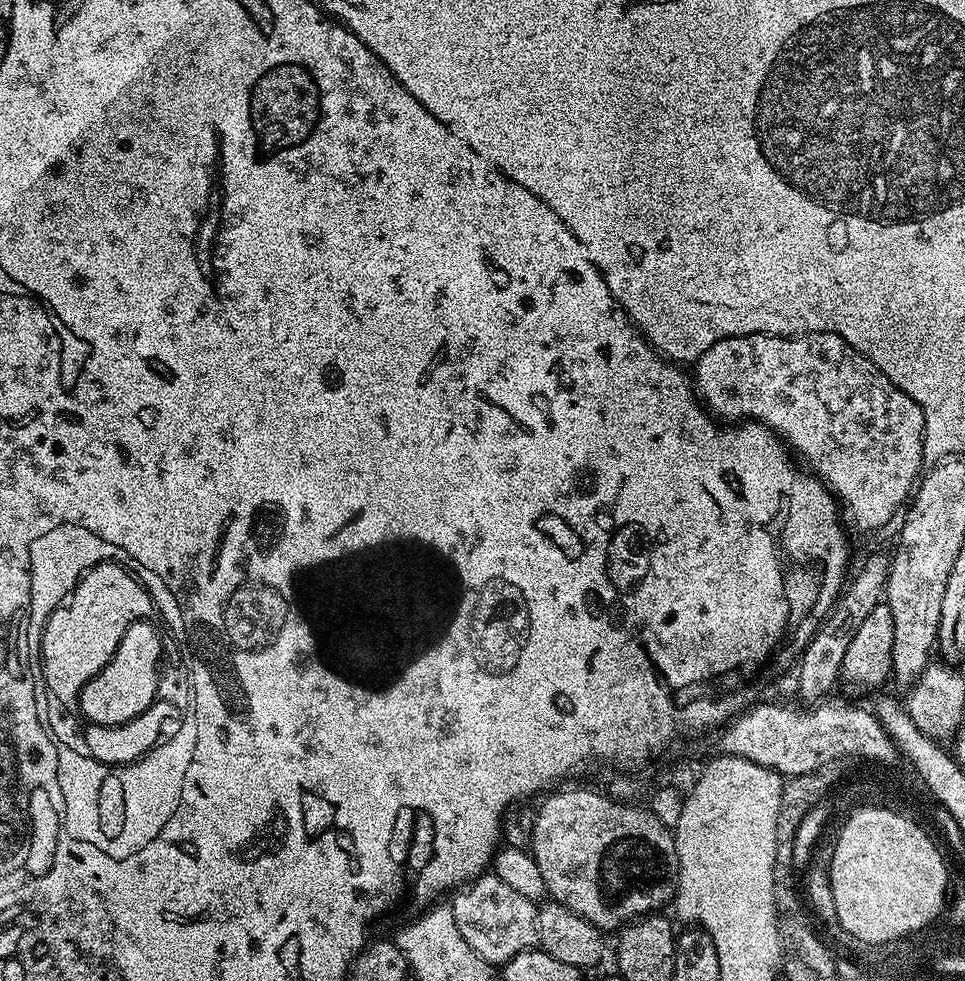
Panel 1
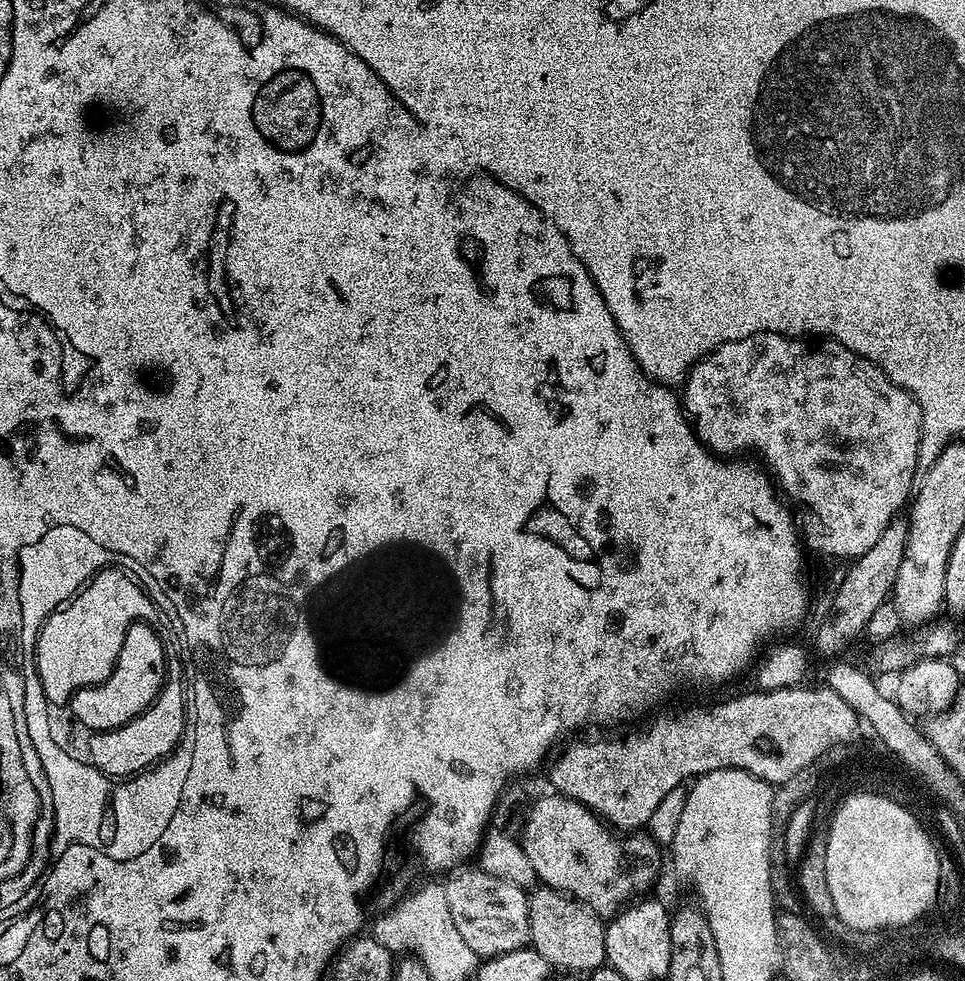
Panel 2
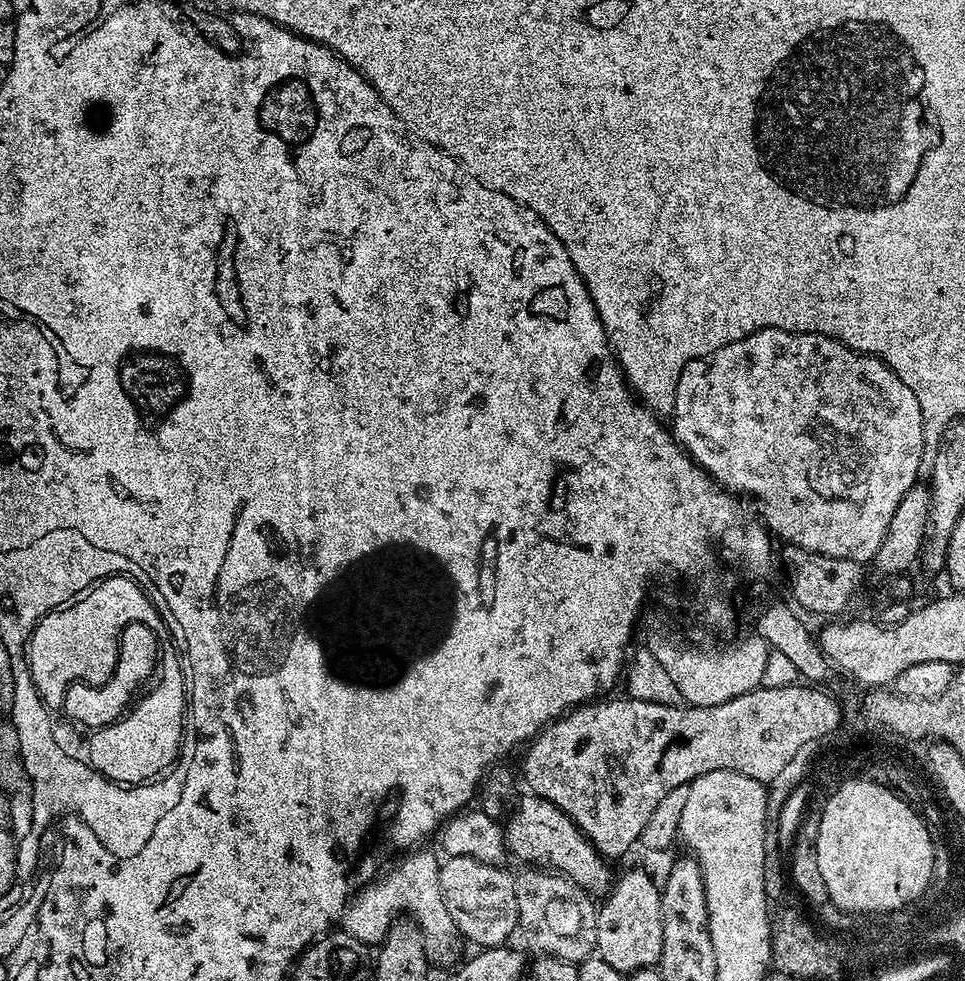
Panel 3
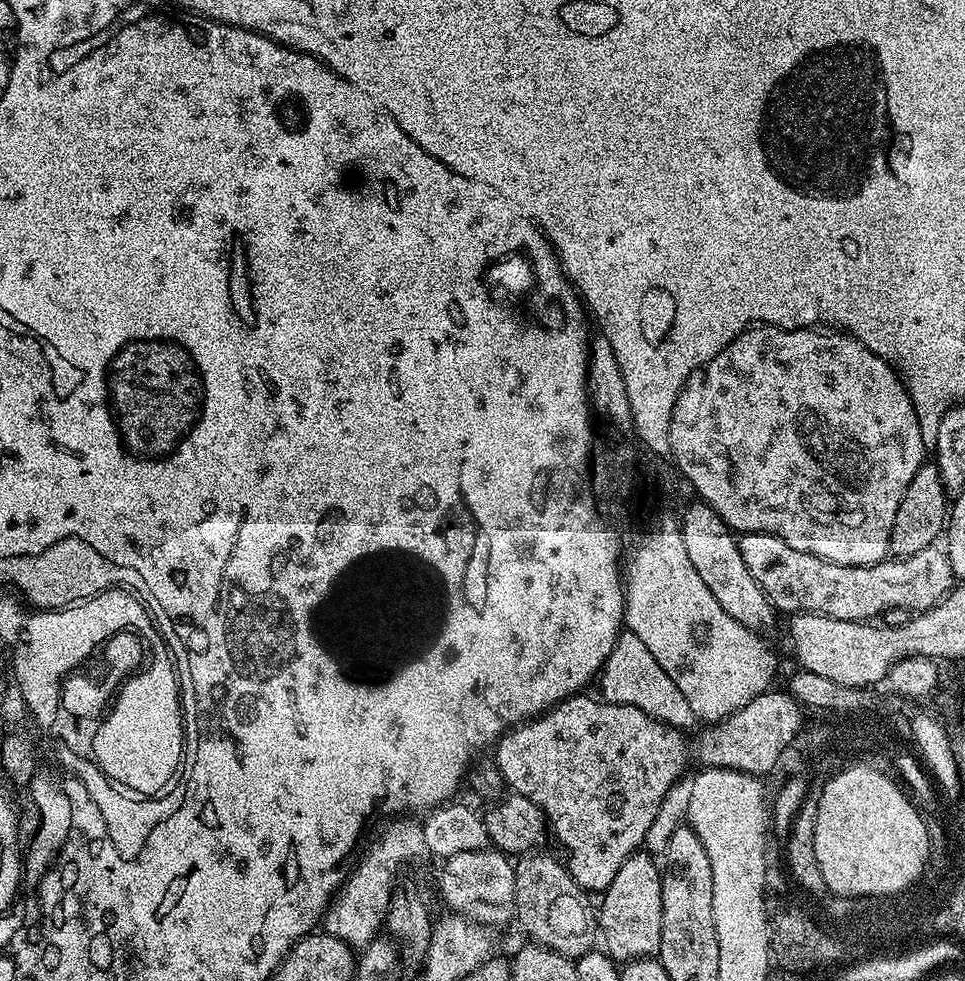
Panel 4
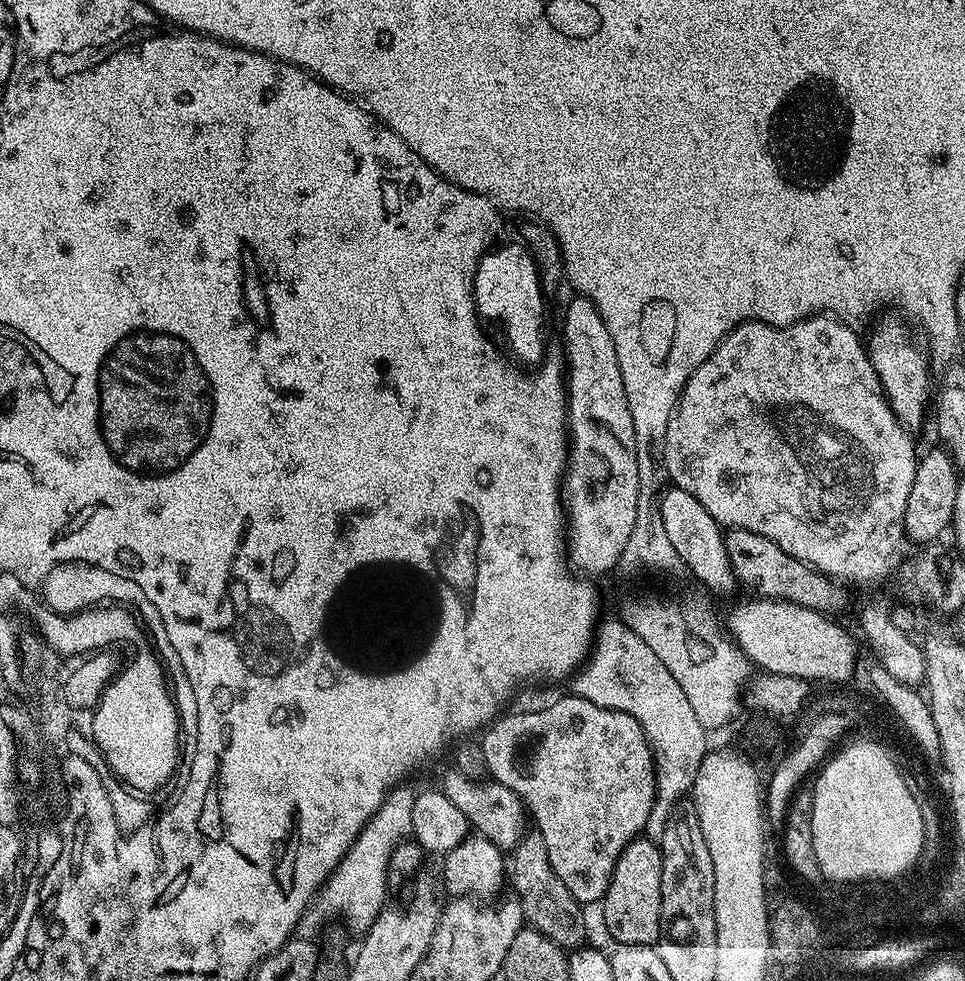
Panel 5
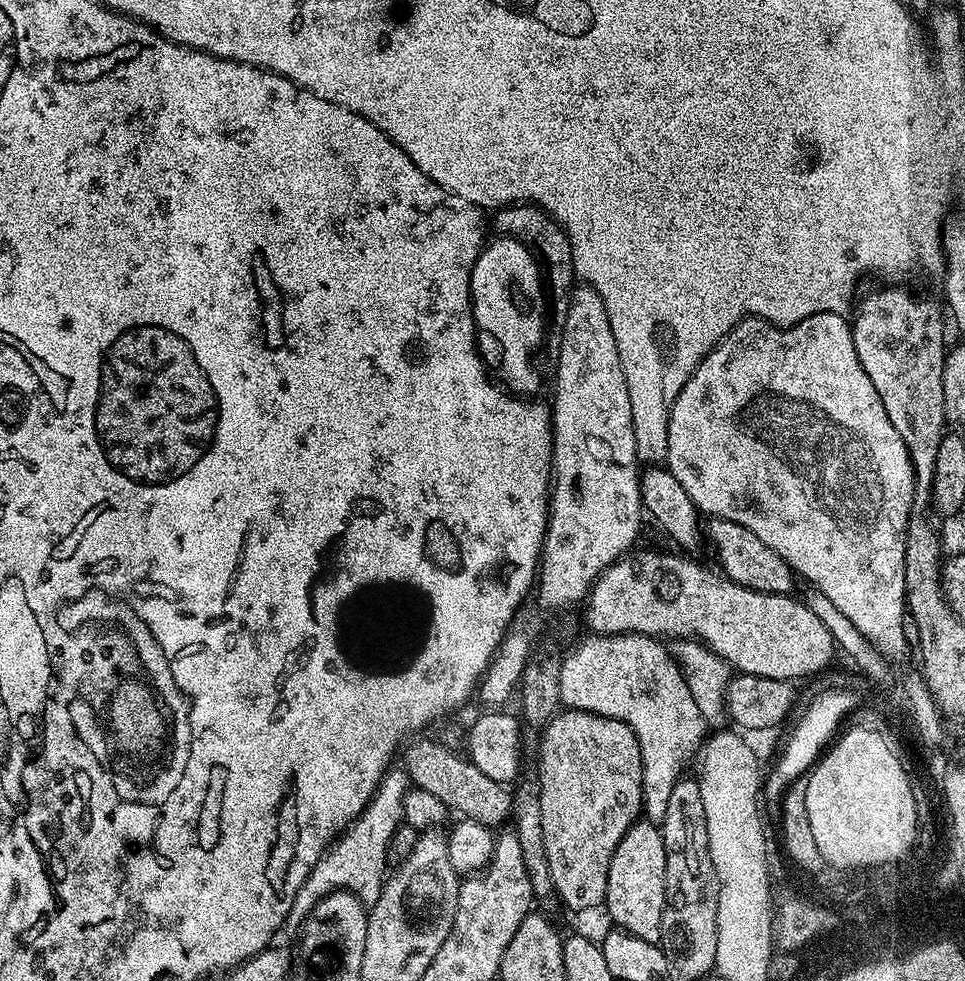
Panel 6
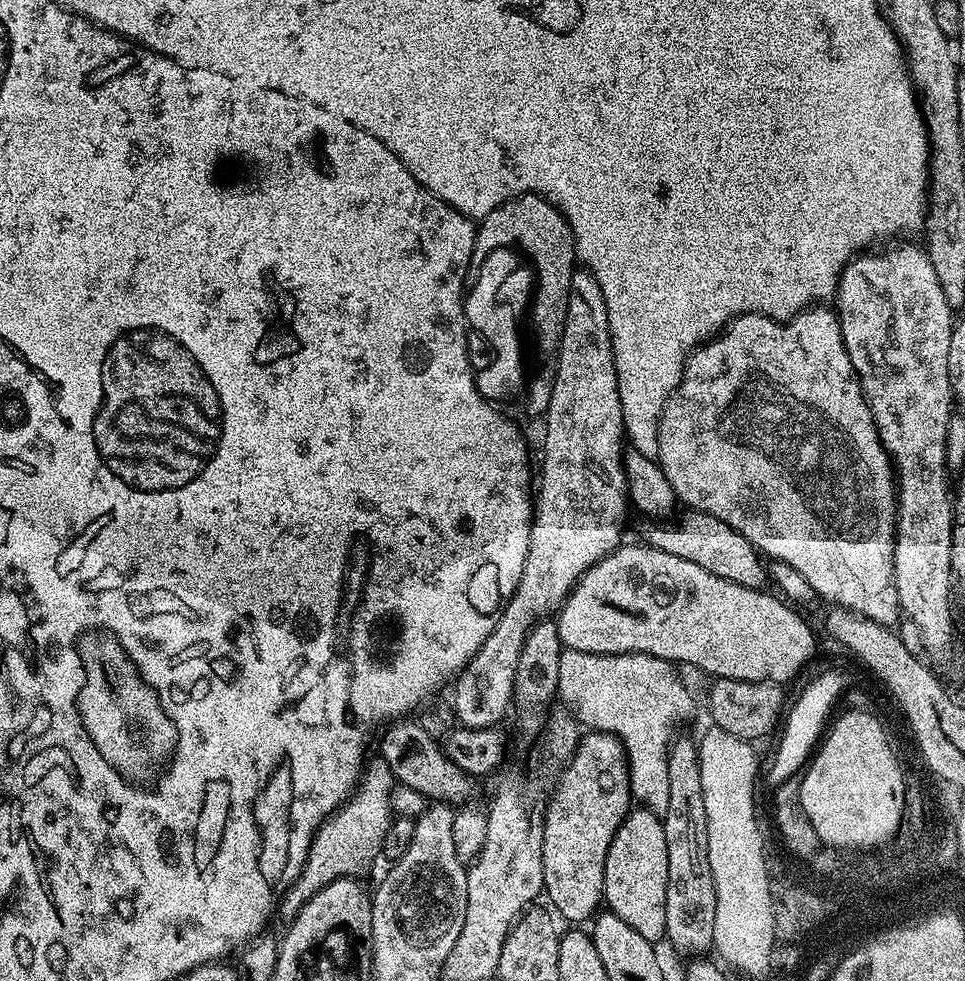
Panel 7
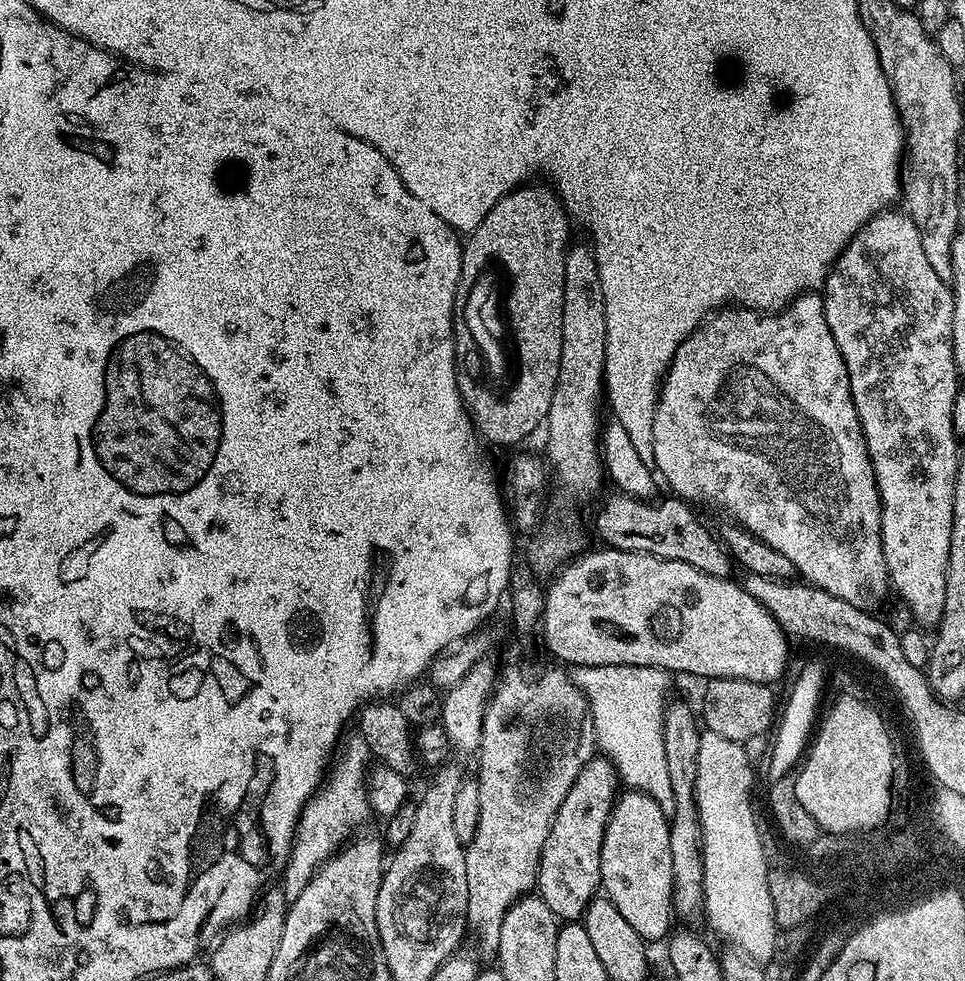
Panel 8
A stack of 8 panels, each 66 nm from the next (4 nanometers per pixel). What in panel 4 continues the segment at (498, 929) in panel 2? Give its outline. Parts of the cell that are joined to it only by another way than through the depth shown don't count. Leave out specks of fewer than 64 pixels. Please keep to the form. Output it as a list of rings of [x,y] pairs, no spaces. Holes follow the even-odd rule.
[[[489,846],[482,850],[454,854],[441,864],[444,865],[440,868],[440,896],[452,907],[449,909],[455,915],[465,916],[485,926],[504,924],[513,919],[516,911],[514,864],[505,853]]]

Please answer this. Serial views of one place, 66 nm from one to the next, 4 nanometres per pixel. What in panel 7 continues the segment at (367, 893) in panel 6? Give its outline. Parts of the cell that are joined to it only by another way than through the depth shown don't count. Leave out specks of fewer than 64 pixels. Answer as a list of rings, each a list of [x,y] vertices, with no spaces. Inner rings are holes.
[[[376,754],[365,763],[360,773],[360,782],[355,792],[348,797],[346,803],[337,808],[319,828],[308,851],[306,862],[298,874],[298,878],[285,890],[278,901],[278,920],[287,926],[302,910],[302,906],[318,890],[322,890],[330,882],[345,878],[363,877],[363,872],[381,855],[386,830],[390,830],[394,819],[392,811],[392,791],[398,783],[396,775],[386,766],[384,757]]]

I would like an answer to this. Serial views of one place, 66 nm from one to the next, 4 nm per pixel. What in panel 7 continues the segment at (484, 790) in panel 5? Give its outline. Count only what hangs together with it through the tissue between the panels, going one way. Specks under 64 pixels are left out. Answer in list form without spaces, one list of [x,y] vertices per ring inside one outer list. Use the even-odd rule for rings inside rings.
[[[415,719],[393,720],[383,729],[379,737],[379,755],[384,757],[386,766],[396,775],[397,781],[410,790],[418,790],[429,801],[443,802],[449,806],[460,806],[472,792],[473,781],[455,762],[445,754],[441,741],[426,734]],[[384,736],[384,737],[383,737]],[[381,739],[381,740],[380,740]],[[472,783],[472,784],[471,784]]]

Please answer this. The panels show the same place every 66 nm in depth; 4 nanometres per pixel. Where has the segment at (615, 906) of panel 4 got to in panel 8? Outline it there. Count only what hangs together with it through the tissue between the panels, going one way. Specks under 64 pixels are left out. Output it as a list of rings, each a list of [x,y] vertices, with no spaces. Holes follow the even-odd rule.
[[[624,790],[617,795],[616,802],[612,806],[612,813],[608,819],[608,824],[604,827],[604,837],[602,838],[602,862],[600,863],[600,888],[602,889],[603,895],[607,896],[610,902],[614,902],[614,906],[618,906],[618,914],[622,914],[622,918],[626,918],[626,923],[629,924],[631,928],[638,930],[638,934],[643,938],[643,940],[645,940],[645,942],[652,942],[652,940],[660,939],[660,941],[663,941],[674,928],[674,909],[672,906],[674,866],[670,866],[670,830],[668,829],[669,819],[669,813],[664,812],[662,810],[662,806],[658,806],[658,802],[654,802],[654,798],[650,798],[641,792]]]

